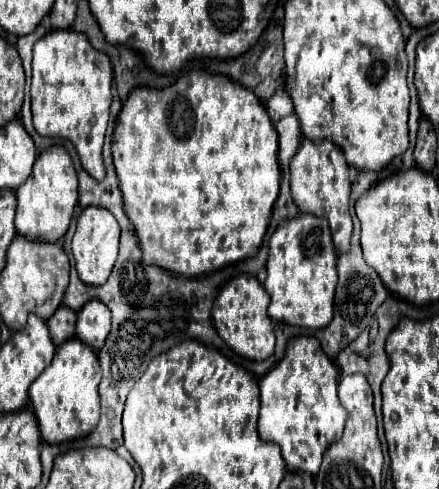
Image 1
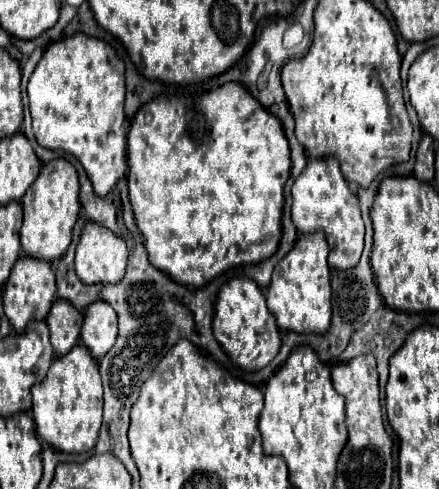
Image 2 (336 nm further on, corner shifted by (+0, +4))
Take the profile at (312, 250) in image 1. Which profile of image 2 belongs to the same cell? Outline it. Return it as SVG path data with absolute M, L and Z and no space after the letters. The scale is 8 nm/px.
M323 234L301 236L297 246L275 266L267 292L267 306L277 328L299 334L325 334L331 322L331 270L327 264L327 242Z

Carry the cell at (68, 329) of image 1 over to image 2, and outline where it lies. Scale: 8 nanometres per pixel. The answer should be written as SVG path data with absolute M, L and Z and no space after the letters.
M57 298L45 322L51 330L51 344L53 344L55 356L63 356L79 342L83 312L77 310L69 300Z

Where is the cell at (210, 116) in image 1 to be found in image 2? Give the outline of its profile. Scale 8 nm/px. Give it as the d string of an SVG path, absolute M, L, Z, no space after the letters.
M229 82L219 86L213 92L205 92L199 98L153 98L147 102L133 118L127 138L127 164L129 164L129 200L133 206L133 214L137 220L137 226L145 238L145 248L149 252L149 262L155 268L161 268L161 272L169 274L177 284L183 284L187 288L201 288L221 272L225 272L231 266L241 264L259 264L275 254L279 240L281 240L281 210L283 210L283 186L291 172L291 156L289 156L289 142L283 132L283 124L273 116L269 110L261 108L249 92L237 84Z

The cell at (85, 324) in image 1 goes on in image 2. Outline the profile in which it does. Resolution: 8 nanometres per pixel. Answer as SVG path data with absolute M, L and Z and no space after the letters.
M93 302L85 310L85 322L81 340L89 348L93 358L103 358L115 344L117 338L117 314L109 304Z

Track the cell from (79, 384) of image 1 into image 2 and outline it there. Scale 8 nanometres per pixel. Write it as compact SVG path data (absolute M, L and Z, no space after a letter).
M85 346L53 360L45 382L33 386L33 420L37 434L61 452L89 452L99 436L103 416L103 386L99 364Z

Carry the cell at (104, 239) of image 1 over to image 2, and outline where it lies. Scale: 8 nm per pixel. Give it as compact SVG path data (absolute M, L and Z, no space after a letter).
M87 222L75 254L75 270L85 284L117 284L125 276L129 250L125 242L101 228Z

